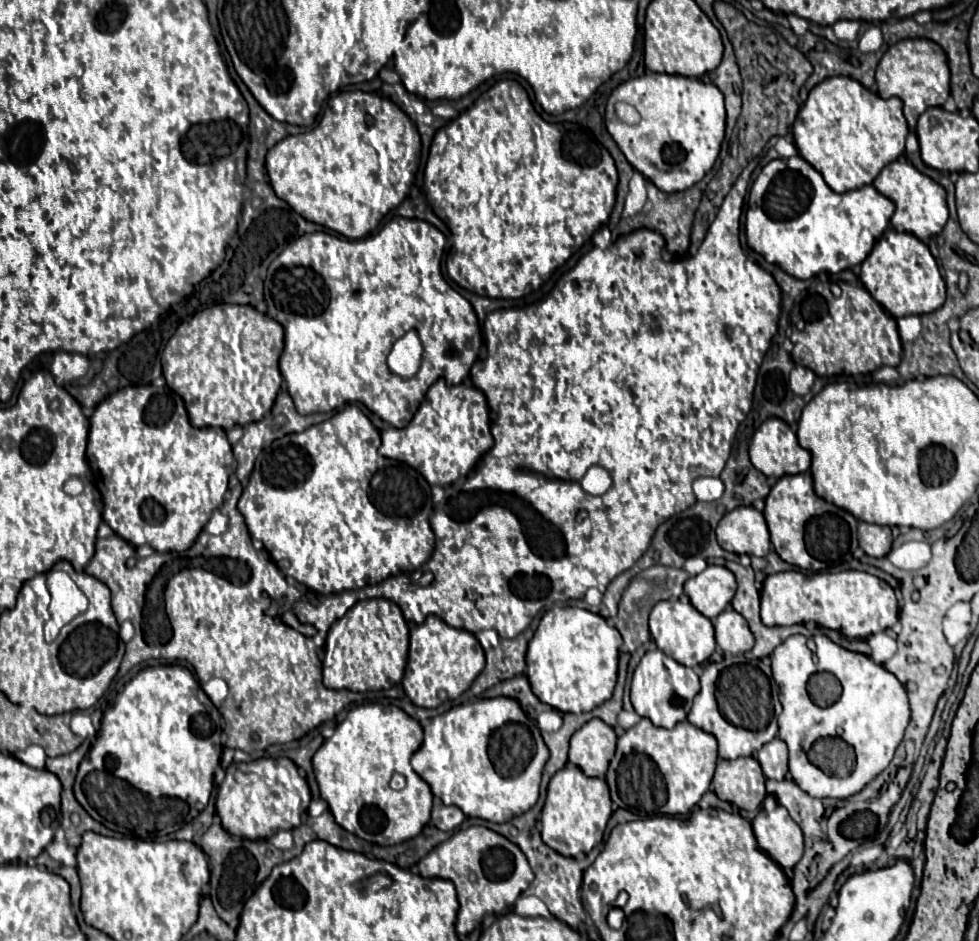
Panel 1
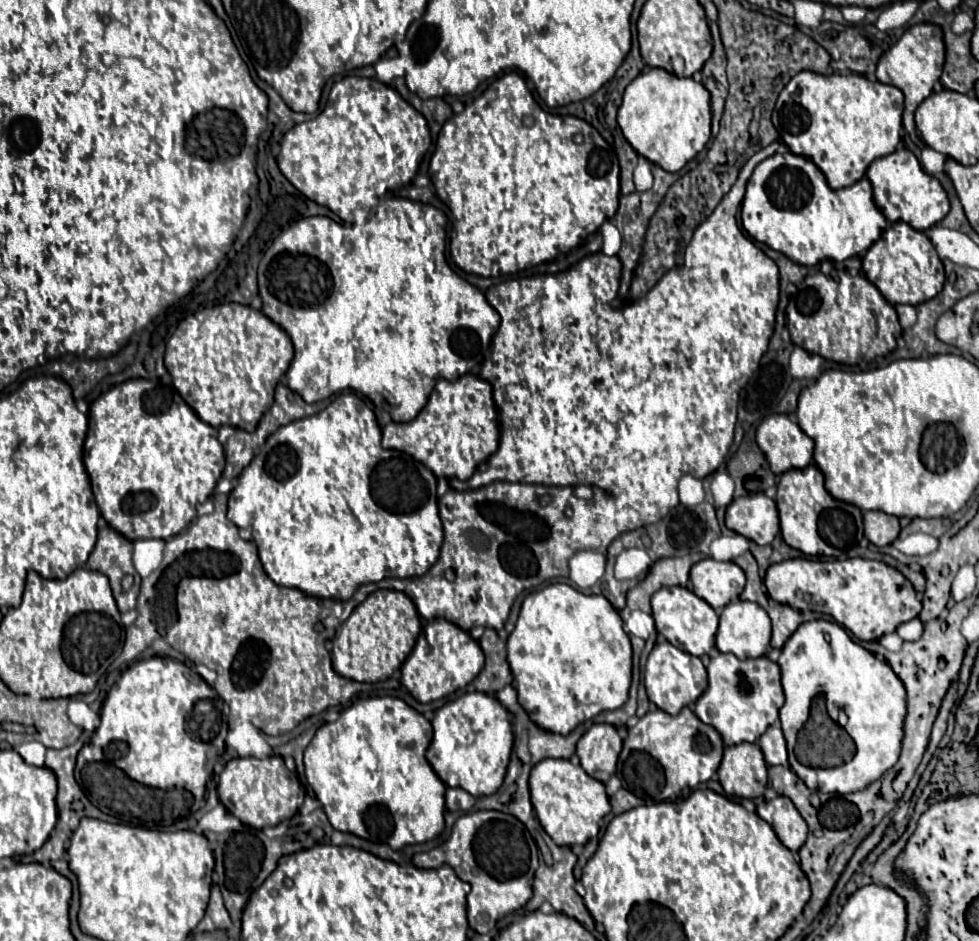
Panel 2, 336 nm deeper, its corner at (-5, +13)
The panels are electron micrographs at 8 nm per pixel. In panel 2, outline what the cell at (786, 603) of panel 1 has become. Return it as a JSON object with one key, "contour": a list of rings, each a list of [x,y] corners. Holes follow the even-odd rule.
{"contour":[[[847,558],[845,560],[827,559],[787,559],[781,563],[775,563],[765,573],[765,587],[769,597],[777,603],[789,605],[793,609],[811,609],[817,613],[825,613],[833,617],[839,625],[849,629],[857,639],[861,641],[875,641],[887,633],[893,633],[899,623],[911,621],[921,611],[921,601],[917,597],[917,591],[913,585],[893,567],[879,563],[877,560],[863,558]]]}

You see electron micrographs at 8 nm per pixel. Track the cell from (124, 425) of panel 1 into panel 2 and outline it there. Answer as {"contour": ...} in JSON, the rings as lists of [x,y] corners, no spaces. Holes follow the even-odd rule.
{"contour":[[[131,379],[115,385],[91,405],[83,463],[99,513],[111,529],[131,541],[169,539],[191,523],[197,507],[213,493],[225,467],[225,453],[217,439],[217,429],[201,421],[173,387],[147,379]]]}

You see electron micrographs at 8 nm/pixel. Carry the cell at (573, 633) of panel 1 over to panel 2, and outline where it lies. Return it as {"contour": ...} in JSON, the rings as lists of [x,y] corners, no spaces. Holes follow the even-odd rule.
{"contour":[[[551,583],[523,599],[515,629],[507,639],[507,663],[513,673],[519,705],[523,705],[535,725],[549,733],[571,733],[571,729],[601,711],[619,709],[629,697],[631,643],[623,631],[619,611],[603,595],[583,595],[567,583]]]}

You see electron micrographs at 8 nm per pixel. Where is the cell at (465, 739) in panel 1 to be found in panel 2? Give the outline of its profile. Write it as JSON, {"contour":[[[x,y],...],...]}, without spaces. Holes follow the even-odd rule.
{"contour":[[[475,691],[475,693],[465,693],[465,695],[457,697],[455,701],[443,705],[437,713],[434,713],[433,721],[427,720],[431,722],[433,730],[431,747],[427,749],[427,761],[431,763],[431,767],[439,775],[439,779],[445,783],[446,790],[461,787],[467,793],[471,793],[473,797],[483,797],[483,795],[495,793],[499,789],[499,785],[503,783],[511,747],[513,747],[513,729],[509,723],[507,709],[495,697]]]}

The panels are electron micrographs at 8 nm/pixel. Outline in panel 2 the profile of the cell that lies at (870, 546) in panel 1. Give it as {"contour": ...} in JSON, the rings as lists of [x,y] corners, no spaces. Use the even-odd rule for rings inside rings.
{"contour":[[[865,511],[863,523],[865,523],[865,537],[877,547],[891,545],[899,535],[899,519],[883,511]]]}

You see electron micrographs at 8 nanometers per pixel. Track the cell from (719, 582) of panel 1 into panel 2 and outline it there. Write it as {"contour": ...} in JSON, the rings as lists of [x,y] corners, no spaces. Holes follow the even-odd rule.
{"contour":[[[701,559],[691,567],[691,583],[697,597],[703,597],[713,609],[721,611],[743,591],[743,569],[735,563]]]}

